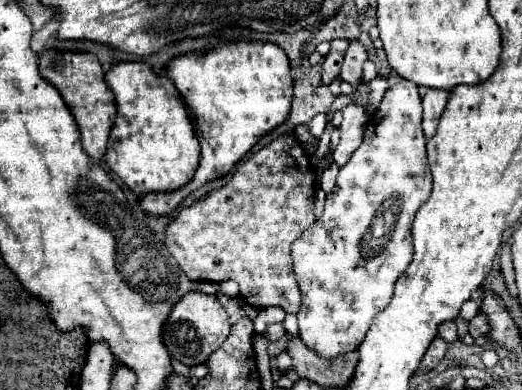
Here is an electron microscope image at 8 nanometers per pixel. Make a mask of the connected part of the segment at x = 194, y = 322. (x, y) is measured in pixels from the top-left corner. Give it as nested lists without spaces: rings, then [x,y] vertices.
[[[189,291],[183,295],[171,309],[169,317],[163,323],[163,333],[161,339],[169,351],[171,357],[185,365],[199,365],[205,363],[207,357],[221,347],[221,343],[227,339],[231,329],[227,311],[219,303],[215,295],[207,295],[201,291]]]

